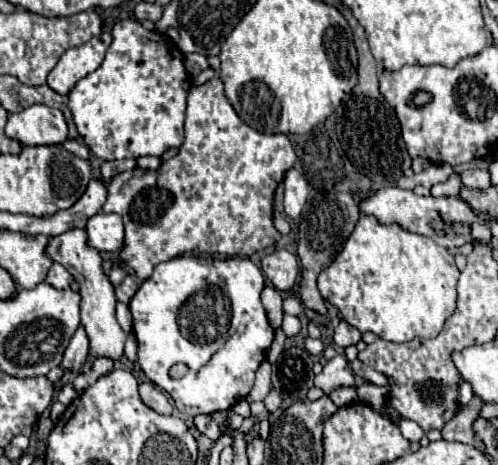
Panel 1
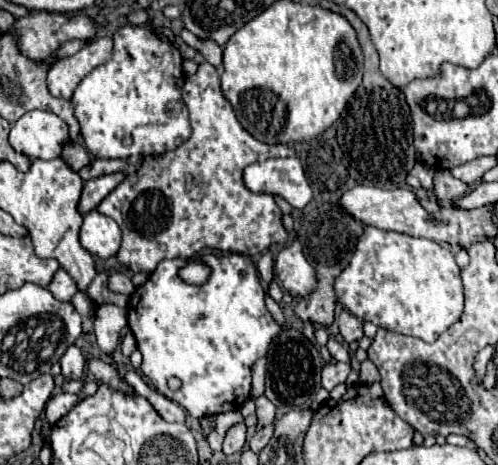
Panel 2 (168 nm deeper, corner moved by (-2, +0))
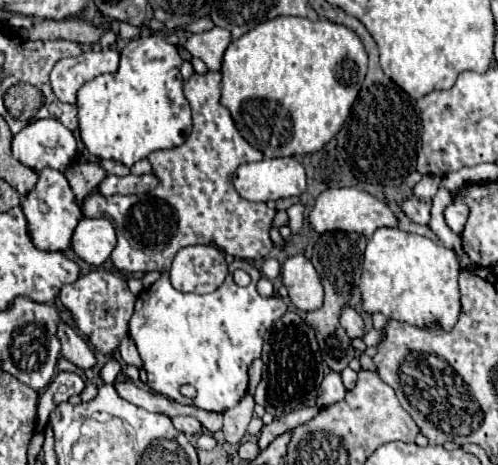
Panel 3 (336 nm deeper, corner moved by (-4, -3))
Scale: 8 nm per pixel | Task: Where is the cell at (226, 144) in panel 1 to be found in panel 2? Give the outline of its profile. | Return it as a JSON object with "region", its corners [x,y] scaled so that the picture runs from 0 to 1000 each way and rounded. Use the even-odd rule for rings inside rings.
{"region":[[[400,138],[400,151],[388,163],[371,168],[367,181],[367,219],[380,237],[380,258],[388,288],[359,318],[319,331],[291,335],[283,361],[271,374],[259,374],[199,443],[195,456],[227,469],[243,499],[247,520],[235,542],[239,568],[263,576],[267,585],[307,585],[315,568],[331,555],[376,559],[400,546],[408,533],[436,533],[448,542],[476,542],[492,551],[516,551],[548,525],[572,525],[576,499],[564,482],[564,452],[556,447],[548,422],[540,417],[504,417],[488,400],[488,366],[504,348],[528,348],[536,340],[572,340],[592,335],[592,327],[572,310],[536,314],[512,301],[472,254],[472,241],[456,211],[448,211],[440,185],[440,155],[420,138]]]}

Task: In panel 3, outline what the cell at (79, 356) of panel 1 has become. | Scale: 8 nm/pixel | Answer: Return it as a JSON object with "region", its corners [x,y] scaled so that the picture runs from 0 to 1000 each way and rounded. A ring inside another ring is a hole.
{"region":[[[118,798],[106,824],[90,837],[78,862],[74,880],[74,931],[90,927],[90,914],[98,905],[98,888],[127,862],[135,862],[143,849],[159,849],[167,841],[171,824],[155,802],[143,798]]]}

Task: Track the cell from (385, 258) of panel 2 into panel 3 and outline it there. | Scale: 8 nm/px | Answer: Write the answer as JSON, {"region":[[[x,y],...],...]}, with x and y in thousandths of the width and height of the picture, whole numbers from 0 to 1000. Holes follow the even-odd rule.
{"region":[[[777,488],[757,492],[741,514],[729,548],[729,587],[721,604],[725,660],[733,673],[745,677],[769,673],[777,686],[821,695],[841,708],[886,708],[898,716],[902,708],[910,708],[926,673],[926,630],[918,613],[922,583],[926,583],[922,557],[906,535],[878,527],[857,510],[817,501],[805,492],[777,492]]]}

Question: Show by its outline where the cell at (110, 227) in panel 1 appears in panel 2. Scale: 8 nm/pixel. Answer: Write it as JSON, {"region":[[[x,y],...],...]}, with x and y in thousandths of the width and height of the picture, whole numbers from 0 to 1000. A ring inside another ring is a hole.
{"region":[[[183,452],[171,460],[167,486],[159,495],[159,520],[183,551],[211,559],[219,551],[231,551],[239,538],[243,495],[227,469]]]}

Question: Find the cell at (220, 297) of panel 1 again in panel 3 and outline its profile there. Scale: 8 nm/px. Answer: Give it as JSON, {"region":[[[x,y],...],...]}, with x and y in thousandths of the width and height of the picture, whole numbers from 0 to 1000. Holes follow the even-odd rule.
{"region":[[[472,557],[460,570],[452,609],[420,630],[363,630],[339,609],[335,583],[299,617],[287,622],[271,652],[271,673],[259,690],[259,725],[271,733],[287,789],[295,798],[295,828],[363,871],[392,871],[412,884],[448,888],[492,854],[500,811],[500,785],[524,768],[524,742],[532,712],[560,690],[576,660],[564,639],[524,639],[516,630],[516,604],[524,587],[492,557]],[[492,578],[504,591],[496,617],[480,617],[468,604],[468,583]],[[380,824],[396,837],[388,858],[359,845],[359,828]]]}

